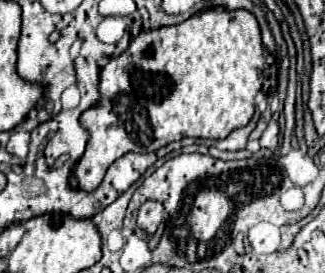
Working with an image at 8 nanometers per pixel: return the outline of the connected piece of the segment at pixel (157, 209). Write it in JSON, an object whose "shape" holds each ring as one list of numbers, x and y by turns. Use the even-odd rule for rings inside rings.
{"shape":[[147,200,141,204,139,208,139,216,137,216,137,224,147,230,149,234,153,234,157,230,157,226,163,222,165,218,165,208,161,202,157,200]]}

